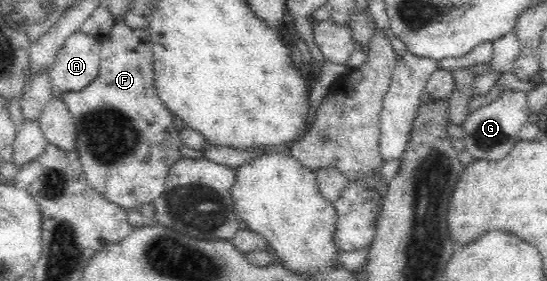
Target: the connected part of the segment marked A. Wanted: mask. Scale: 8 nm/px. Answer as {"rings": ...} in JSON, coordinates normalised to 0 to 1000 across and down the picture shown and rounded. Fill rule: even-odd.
{"rings":[[[152,114],[128,125],[88,242],[95,310],[104,331],[148,324],[177,270],[183,246],[185,157]]]}

